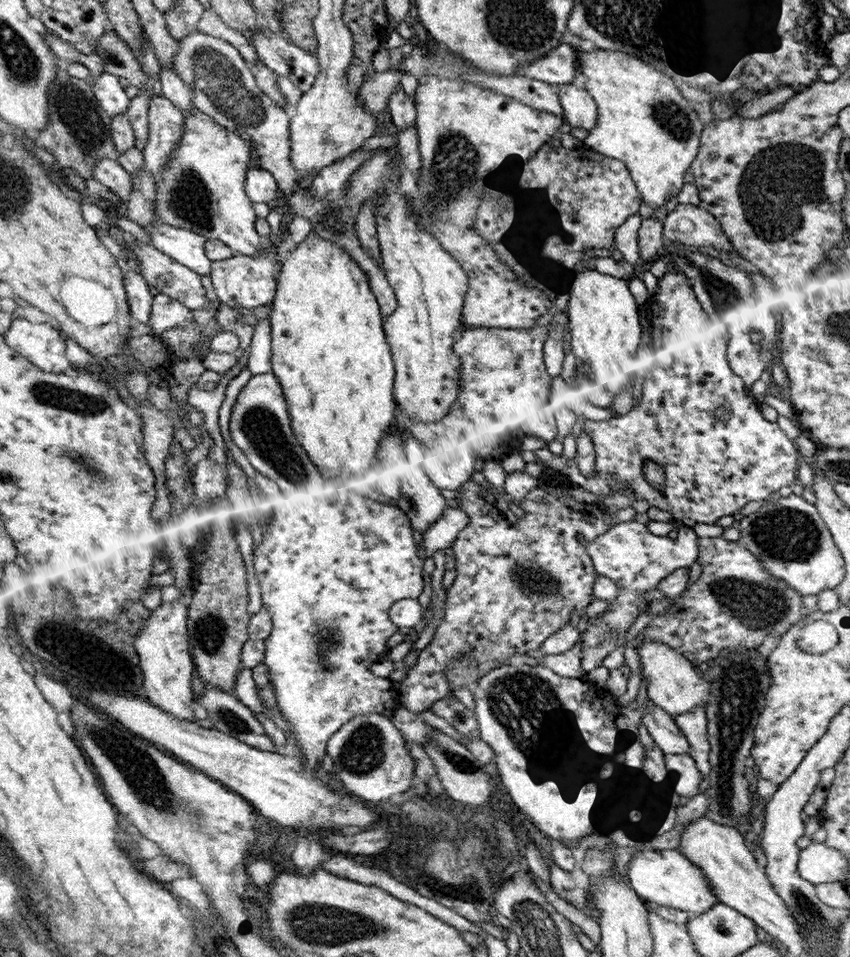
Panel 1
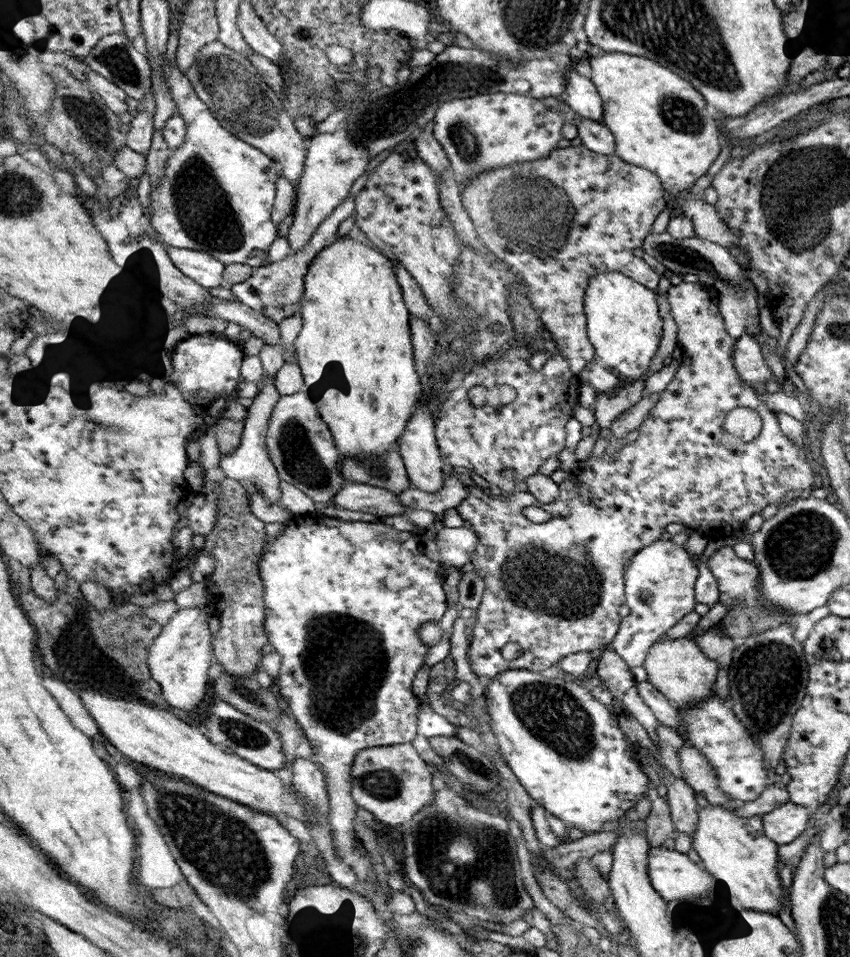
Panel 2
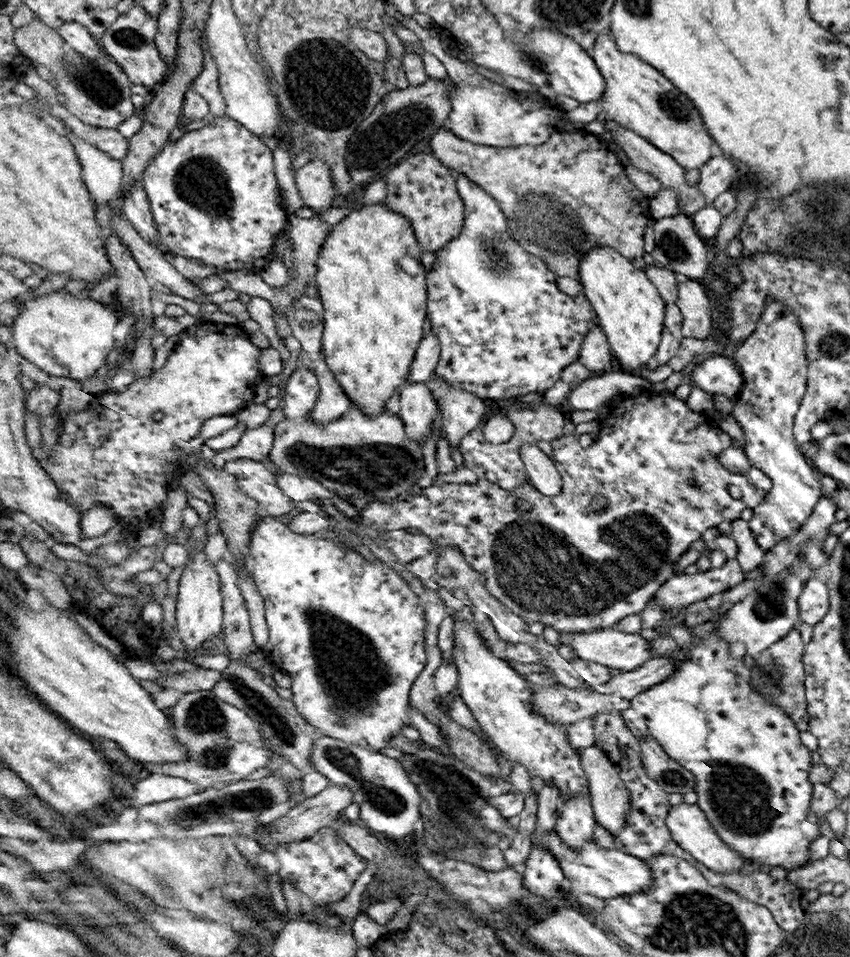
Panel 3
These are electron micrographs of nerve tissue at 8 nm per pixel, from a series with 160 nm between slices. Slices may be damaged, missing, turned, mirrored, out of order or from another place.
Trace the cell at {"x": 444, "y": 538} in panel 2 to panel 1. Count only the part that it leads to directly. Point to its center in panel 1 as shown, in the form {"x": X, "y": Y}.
{"x": 442, "y": 533}

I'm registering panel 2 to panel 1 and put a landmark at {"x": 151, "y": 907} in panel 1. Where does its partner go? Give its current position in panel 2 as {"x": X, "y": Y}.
{"x": 185, "y": 932}

